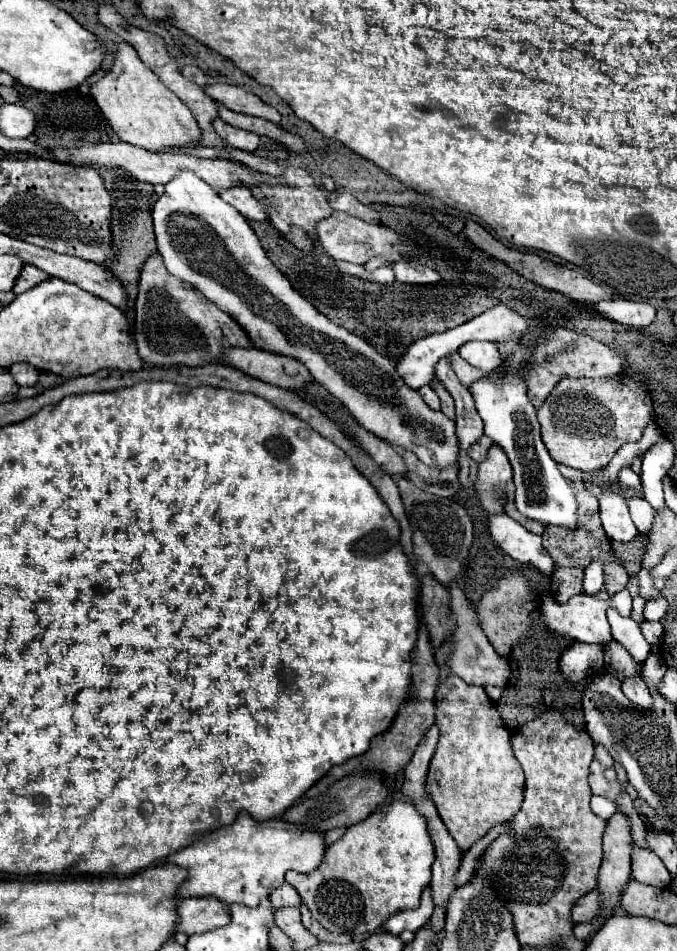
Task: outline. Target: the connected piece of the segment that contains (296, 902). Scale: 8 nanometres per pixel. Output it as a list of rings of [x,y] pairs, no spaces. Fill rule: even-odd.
[[[283,883],[279,889],[275,889],[269,895],[269,901],[271,901],[273,909],[281,909],[281,907],[301,907],[301,897],[299,897],[299,893],[289,883]]]

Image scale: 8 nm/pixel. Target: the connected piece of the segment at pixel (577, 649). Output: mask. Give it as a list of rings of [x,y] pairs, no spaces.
[[[573,643],[567,647],[559,659],[559,671],[563,677],[575,685],[593,671],[603,667],[603,649],[599,645],[589,645],[589,643]]]

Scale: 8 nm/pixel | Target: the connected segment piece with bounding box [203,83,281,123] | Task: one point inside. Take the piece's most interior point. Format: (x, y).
(234, 98)

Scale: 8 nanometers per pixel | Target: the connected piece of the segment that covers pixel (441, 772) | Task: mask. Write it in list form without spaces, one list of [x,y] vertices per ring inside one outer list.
[[[449,675],[441,679],[435,703],[439,743],[429,765],[427,793],[435,801],[451,837],[465,851],[491,827],[511,819],[519,811],[525,777],[511,751],[509,729],[483,687]]]

